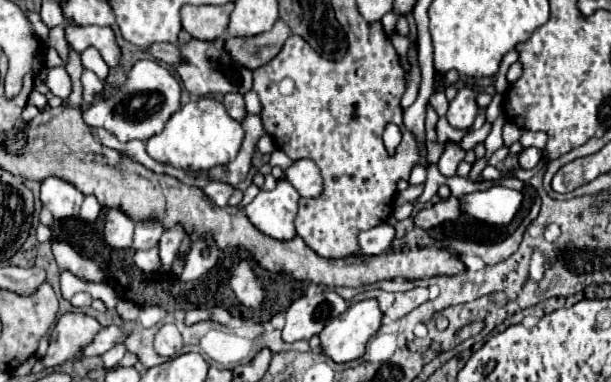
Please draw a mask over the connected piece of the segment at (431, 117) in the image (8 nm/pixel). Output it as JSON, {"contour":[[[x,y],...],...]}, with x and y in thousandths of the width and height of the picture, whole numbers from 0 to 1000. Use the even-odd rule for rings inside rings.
{"contour":[[[700,275],[700,291],[697,291],[697,364],[700,369],[714,369],[714,317],[717,317],[717,301]]]}

